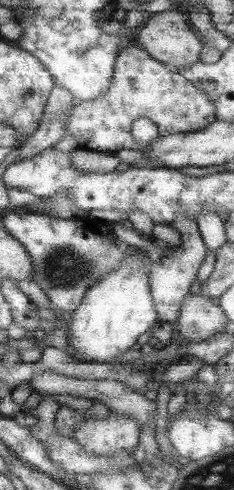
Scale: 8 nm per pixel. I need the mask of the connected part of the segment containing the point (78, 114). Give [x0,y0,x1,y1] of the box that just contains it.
[66,45,217,154]

